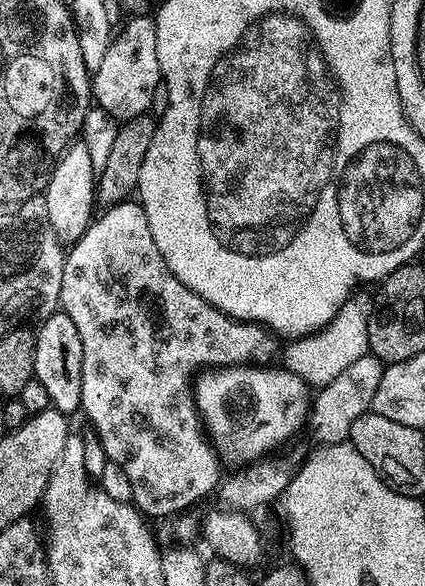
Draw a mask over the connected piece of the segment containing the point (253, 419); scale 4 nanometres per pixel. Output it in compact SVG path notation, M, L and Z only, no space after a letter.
M214 366L206 372L198 381L193 381L192 384L192 399L196 409L197 419L200 421L201 427L204 429L205 435L208 437L209 443L212 445L214 452L219 461L225 462L227 460L230 464L236 464L234 466L247 466L253 463L255 460L261 460L267 454L273 453L278 447L277 444L282 444L298 427L305 425L308 419L308 413L311 408L312 396L308 391L308 385L301 380L294 372L288 372L282 366L276 366L276 368L250 368L254 366Z

